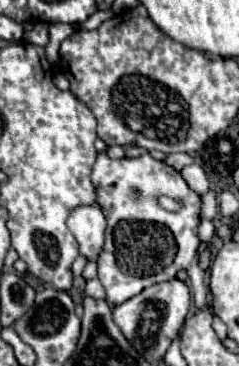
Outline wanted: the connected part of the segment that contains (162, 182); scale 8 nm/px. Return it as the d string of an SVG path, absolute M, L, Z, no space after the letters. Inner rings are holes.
M103 151L97 155L91 179L99 195L97 203L107 219L105 247L97 265L99 281L107 291L109 305L121 305L145 287L175 279L177 271L189 269L201 243L197 235L201 197L185 183L179 171L151 155L111 159ZM161 195L179 201L179 211L165 211L157 203L157 197Z

